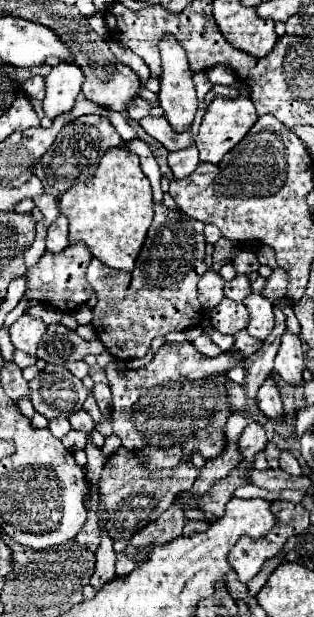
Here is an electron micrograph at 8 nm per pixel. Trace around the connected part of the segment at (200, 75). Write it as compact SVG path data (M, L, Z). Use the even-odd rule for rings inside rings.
M197 72L197 74L193 76L193 82L195 82L195 86L197 86L197 92L199 92L199 108L205 108L205 94L209 92L209 86L211 86L211 82L207 80L205 72Z

